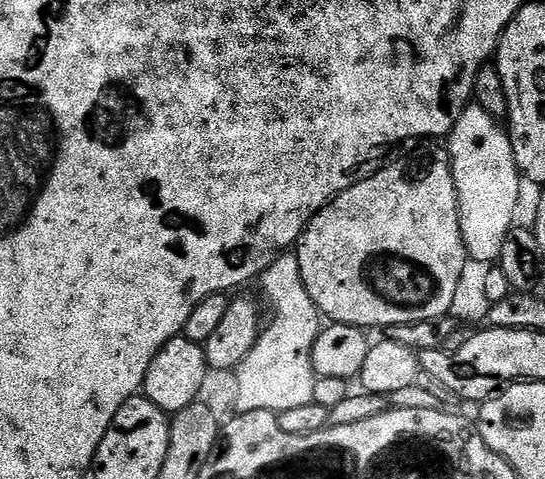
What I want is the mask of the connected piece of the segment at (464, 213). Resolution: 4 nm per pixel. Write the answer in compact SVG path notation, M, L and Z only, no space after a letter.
M470 105L458 117L454 129L446 136L446 150L452 160L454 185L458 193L460 206L460 228L464 244L468 250L468 258L495 264L502 253L502 245L506 245L506 237L513 230L514 208L517 204L518 187L522 178L518 165L514 161L512 139L507 130L486 109Z

